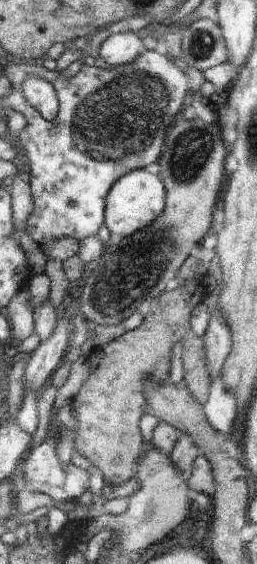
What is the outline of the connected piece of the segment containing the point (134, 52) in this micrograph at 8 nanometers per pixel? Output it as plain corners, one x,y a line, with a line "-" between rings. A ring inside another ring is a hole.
132,32
110,35
99,46
99,56
109,67
131,63
144,52
142,37

